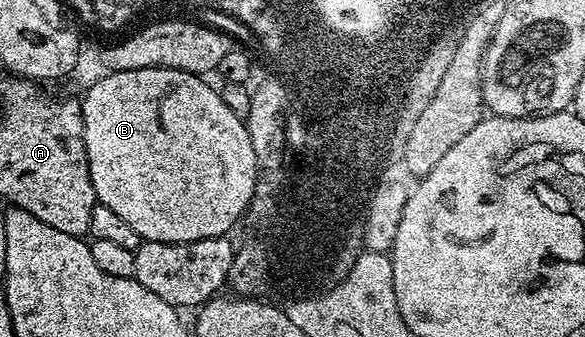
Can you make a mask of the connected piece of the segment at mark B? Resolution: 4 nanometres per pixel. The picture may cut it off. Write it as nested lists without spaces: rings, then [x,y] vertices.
[[[155,66],[141,70],[114,70],[103,75],[82,97],[84,111],[84,143],[90,168],[90,180],[94,184],[97,203],[112,211],[118,212],[134,232],[138,232],[145,242],[193,242],[207,238],[222,238],[231,231],[232,225],[242,216],[242,212],[250,204],[254,196],[258,167],[254,156],[254,147],[250,145],[250,132],[245,119],[239,118],[230,108],[226,108],[226,100],[222,100],[219,89],[211,86],[199,74],[191,74],[185,70],[171,70]]]

